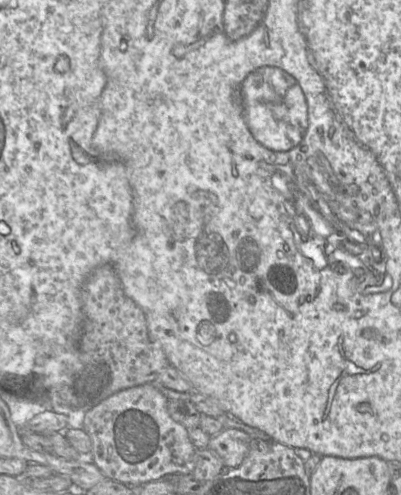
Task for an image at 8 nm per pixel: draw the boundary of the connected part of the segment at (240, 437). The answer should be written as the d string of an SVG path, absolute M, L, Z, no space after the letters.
M224 429L210 437L208 449L215 451L226 469L238 467L249 452L251 436L239 429Z

